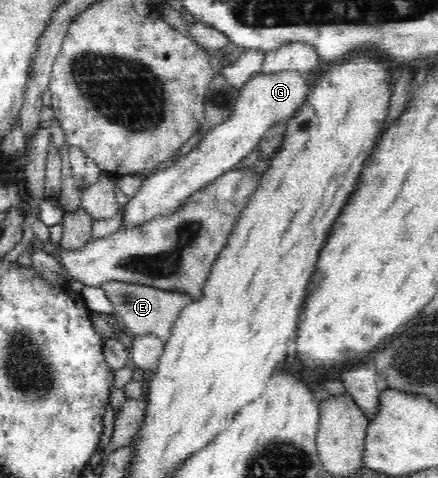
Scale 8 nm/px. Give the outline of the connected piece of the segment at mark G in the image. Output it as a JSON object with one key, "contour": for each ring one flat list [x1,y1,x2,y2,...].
{"contour":[[292,40,267,51,261,70,252,74,241,85,233,112,228,116,228,119,209,129,196,149,178,158,174,163,158,169,143,181,136,195,129,198,128,203,122,209,123,218,121,227,139,226,154,216,177,210,184,203,184,200,187,200,192,194,195,194,204,186,216,181,216,178,237,167,244,157,255,151,255,148,262,141,264,134,273,125,276,125,280,121,288,120,294,115,299,105,303,102,305,95,309,92,305,76,316,69,318,59,318,48,310,42,306,42,306,40]]}

